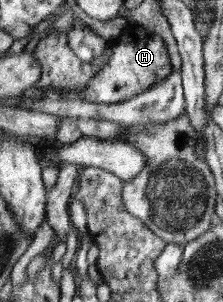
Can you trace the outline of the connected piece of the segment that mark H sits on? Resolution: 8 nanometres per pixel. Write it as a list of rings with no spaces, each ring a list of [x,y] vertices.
[[[128,24],[122,31],[120,39],[115,39],[109,43],[115,48],[113,49],[113,53],[111,53],[113,57],[100,67],[102,70],[98,74],[88,79],[82,93],[82,99],[85,101],[94,104],[116,104],[127,101],[151,89],[157,82],[165,79],[173,71],[165,41],[159,35],[153,33],[153,31],[143,28],[143,26]]]

